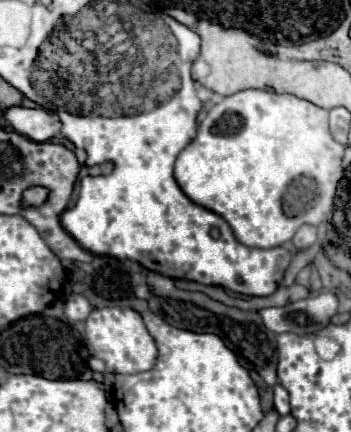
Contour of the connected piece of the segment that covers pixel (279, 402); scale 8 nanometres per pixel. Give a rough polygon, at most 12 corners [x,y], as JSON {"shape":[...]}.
{"shape":[[282,385],[274,387],[274,409],[290,413],[288,393]]}

